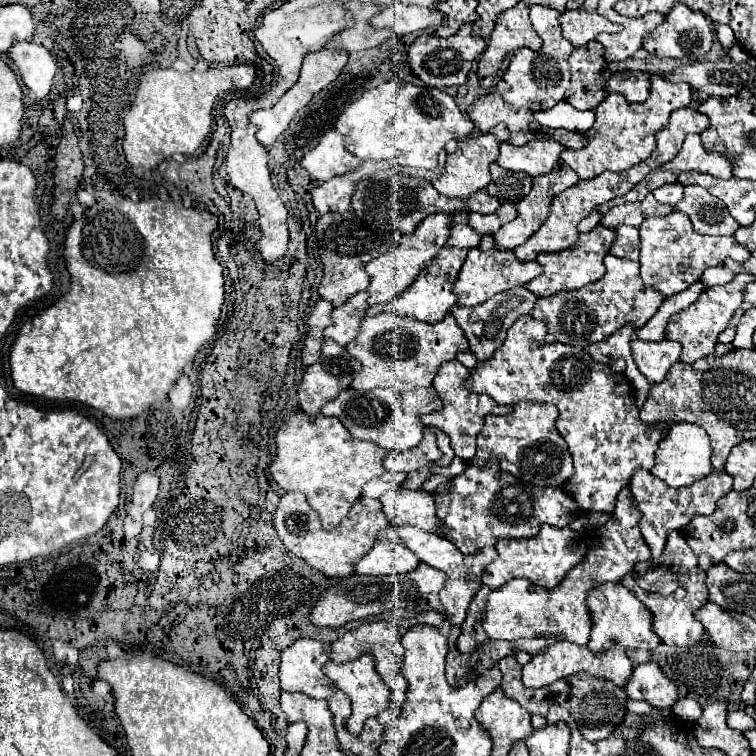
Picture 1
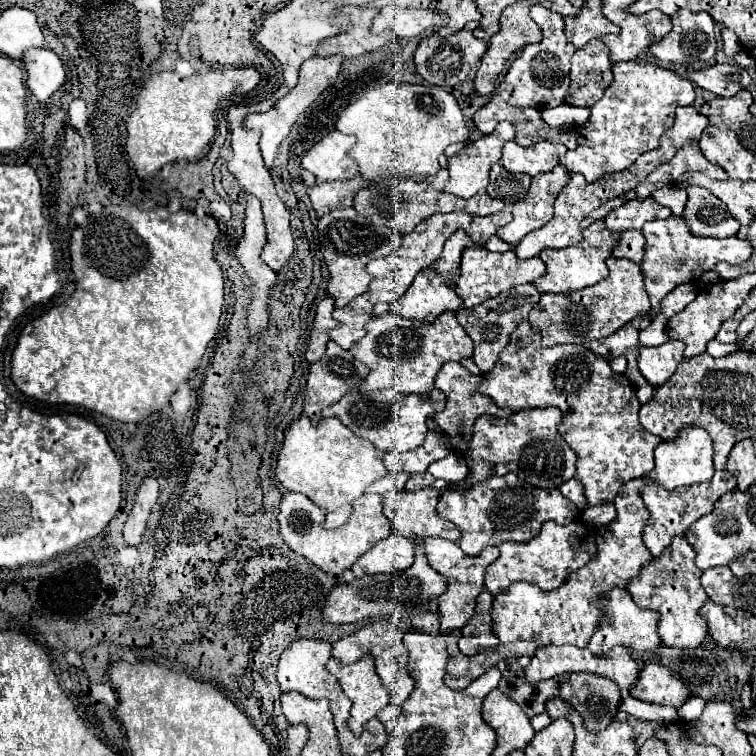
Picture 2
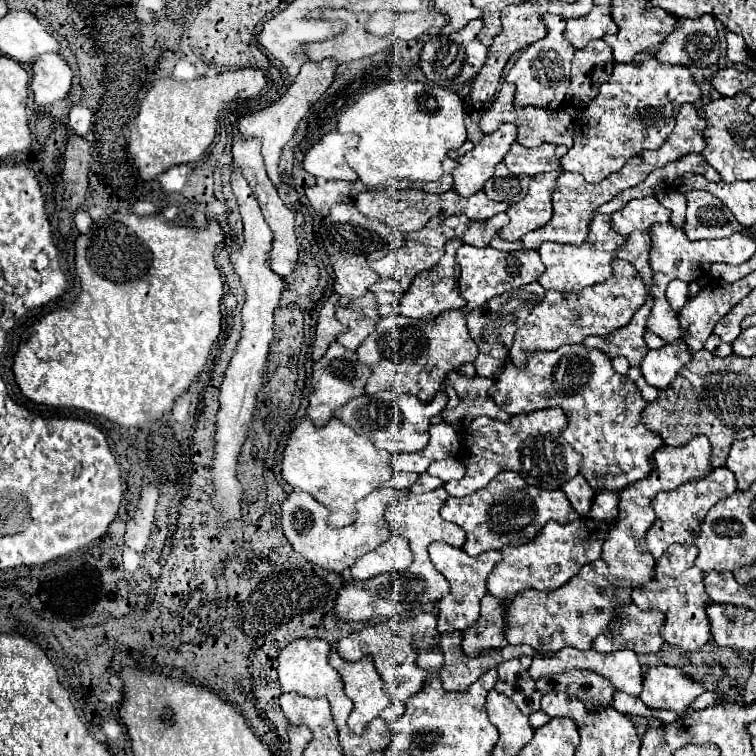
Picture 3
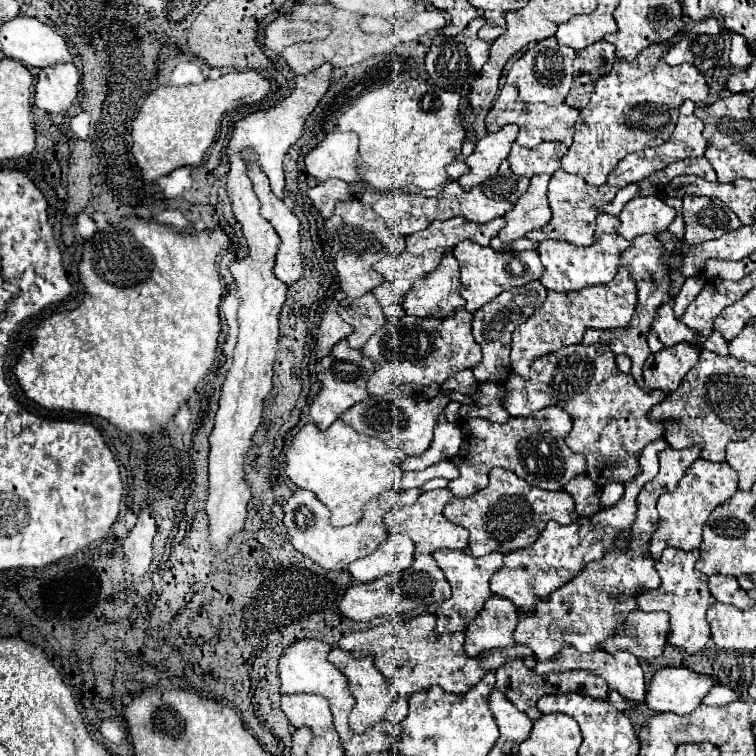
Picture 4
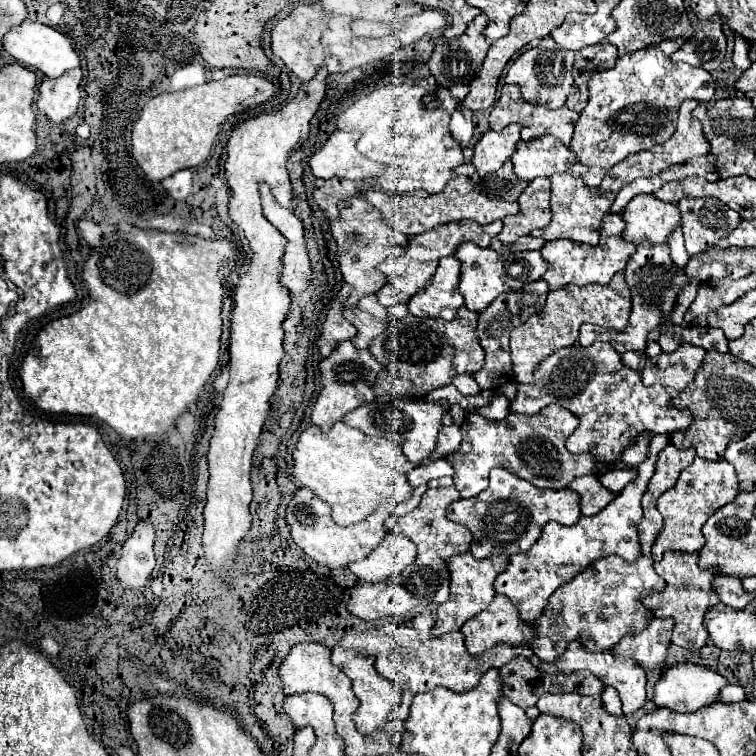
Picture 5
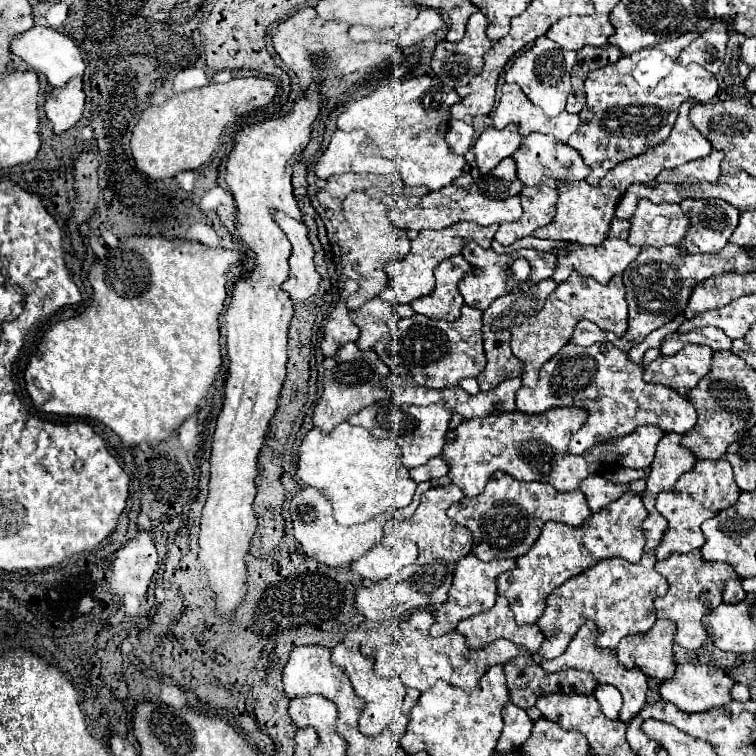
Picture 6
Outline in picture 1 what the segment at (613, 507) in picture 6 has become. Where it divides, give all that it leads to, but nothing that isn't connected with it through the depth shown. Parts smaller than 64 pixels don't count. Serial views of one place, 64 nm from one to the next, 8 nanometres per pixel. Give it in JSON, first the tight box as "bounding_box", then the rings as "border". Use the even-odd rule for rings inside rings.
{"bounding_box":[482,524,588,590],"border":[[[542,524],[540,532],[534,538],[526,538],[526,540],[498,540],[496,550],[498,550],[498,558],[486,566],[484,574],[482,574],[482,582],[490,588],[490,590],[498,590],[502,584],[514,580],[514,578],[526,578],[532,584],[538,584],[542,588],[554,588],[558,586],[564,576],[580,562],[586,558],[588,552],[588,534],[586,532],[578,532],[572,530],[570,526],[566,528],[558,528],[552,524]]]}

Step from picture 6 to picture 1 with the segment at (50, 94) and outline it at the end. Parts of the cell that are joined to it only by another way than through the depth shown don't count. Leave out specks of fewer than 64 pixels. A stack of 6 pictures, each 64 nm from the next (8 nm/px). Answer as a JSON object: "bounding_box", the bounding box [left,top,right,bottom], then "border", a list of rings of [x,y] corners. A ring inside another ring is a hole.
{"bounding_box":[8,42,58,98],"border":[[[34,42],[30,44],[16,44],[16,50],[8,52],[14,64],[20,70],[24,84],[38,96],[46,98],[54,86],[54,78],[58,74],[58,66],[54,56]]]}

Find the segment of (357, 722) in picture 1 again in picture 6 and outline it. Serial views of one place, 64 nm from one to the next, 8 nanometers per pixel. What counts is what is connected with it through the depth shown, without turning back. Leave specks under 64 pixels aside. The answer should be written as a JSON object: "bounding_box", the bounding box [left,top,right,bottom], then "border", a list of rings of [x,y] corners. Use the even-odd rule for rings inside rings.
{"bounding_box":[332,644,406,736],"border":[[[338,644],[332,650],[332,662],[346,672],[346,676],[352,682],[354,692],[366,702],[364,710],[360,714],[360,720],[358,720],[360,722],[360,732],[366,734],[366,736],[378,736],[402,712],[402,700],[404,700],[404,694],[406,694],[406,686],[398,678],[376,676],[374,668],[372,668],[374,660],[370,656],[364,656],[358,646],[346,648],[344,644]]]}

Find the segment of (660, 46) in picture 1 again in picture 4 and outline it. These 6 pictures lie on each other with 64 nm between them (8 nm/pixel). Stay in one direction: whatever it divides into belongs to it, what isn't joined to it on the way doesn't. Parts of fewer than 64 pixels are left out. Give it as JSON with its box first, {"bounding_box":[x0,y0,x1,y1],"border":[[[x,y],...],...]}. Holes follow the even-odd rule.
{"bounding_box":[664,18,724,72],"border":[[[716,18],[702,20],[684,30],[684,38],[674,44],[670,52],[666,52],[664,60],[668,64],[688,62],[702,72],[710,72],[718,66],[724,54],[724,38],[720,34],[720,26]]]}

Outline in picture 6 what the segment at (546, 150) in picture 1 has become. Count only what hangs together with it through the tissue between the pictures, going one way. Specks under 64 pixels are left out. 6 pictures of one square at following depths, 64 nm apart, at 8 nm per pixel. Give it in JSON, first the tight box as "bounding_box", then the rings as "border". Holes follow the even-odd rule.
{"bounding_box":[514,134,590,190],"border":[[[530,134],[522,138],[520,148],[514,154],[516,166],[518,166],[518,178],[524,186],[550,186],[558,190],[560,184],[574,184],[580,182],[588,176],[590,168],[584,164],[582,156],[568,144],[556,140],[554,136],[544,136],[544,134]]]}

